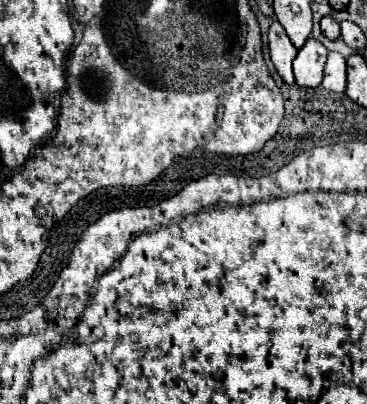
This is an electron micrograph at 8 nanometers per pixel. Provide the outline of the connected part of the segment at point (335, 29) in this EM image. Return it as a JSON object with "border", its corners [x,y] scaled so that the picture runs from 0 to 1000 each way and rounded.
{"border":[[[883,40],[872,50],[872,69],[877,69],[877,84],[894,94],[894,99],[916,99],[926,89],[926,59],[905,45],[905,40]]]}

